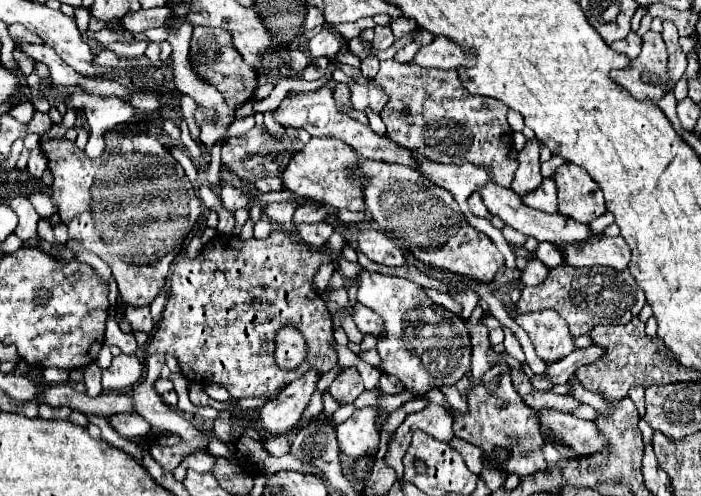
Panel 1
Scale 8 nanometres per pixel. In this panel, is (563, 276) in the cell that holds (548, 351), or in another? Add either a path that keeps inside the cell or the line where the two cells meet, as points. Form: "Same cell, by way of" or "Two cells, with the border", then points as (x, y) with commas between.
Two cells, with the border (518, 314), (529, 314), (545, 309), (553, 309), (566, 321), (566, 326), (569, 326), (571, 337), (574, 340)

